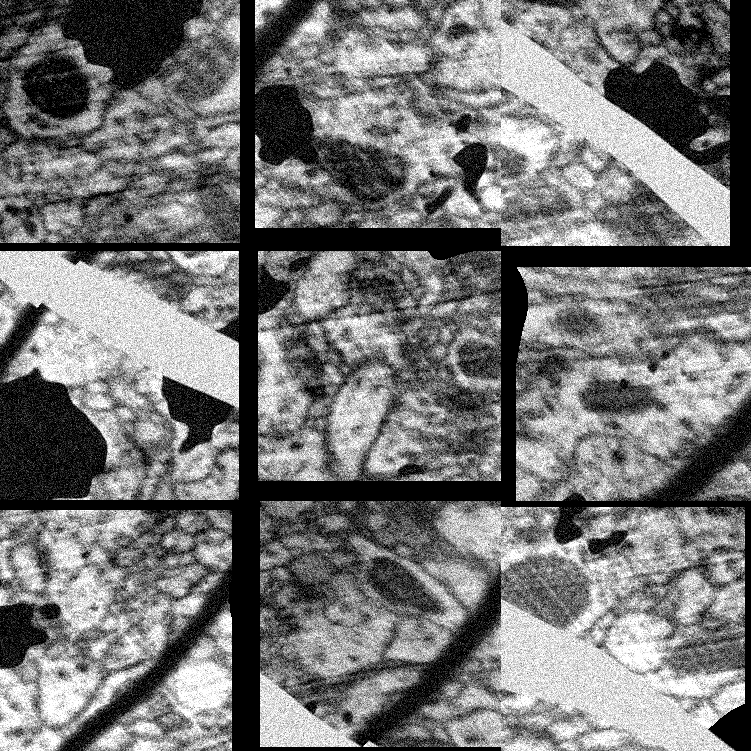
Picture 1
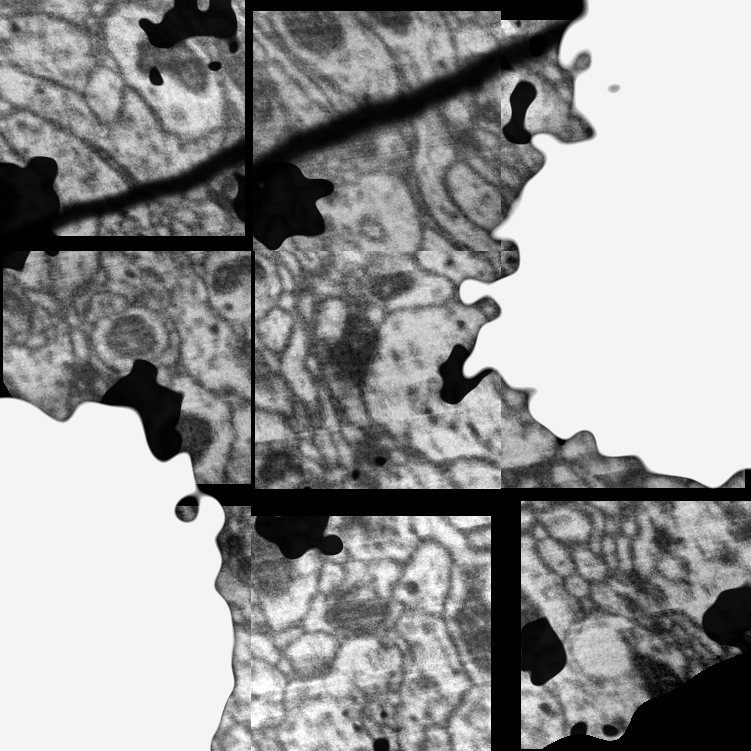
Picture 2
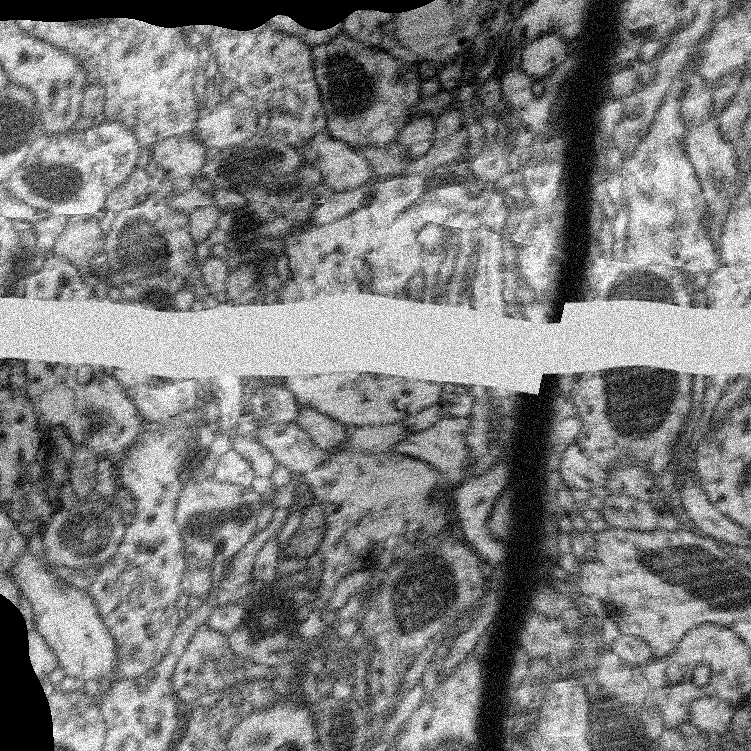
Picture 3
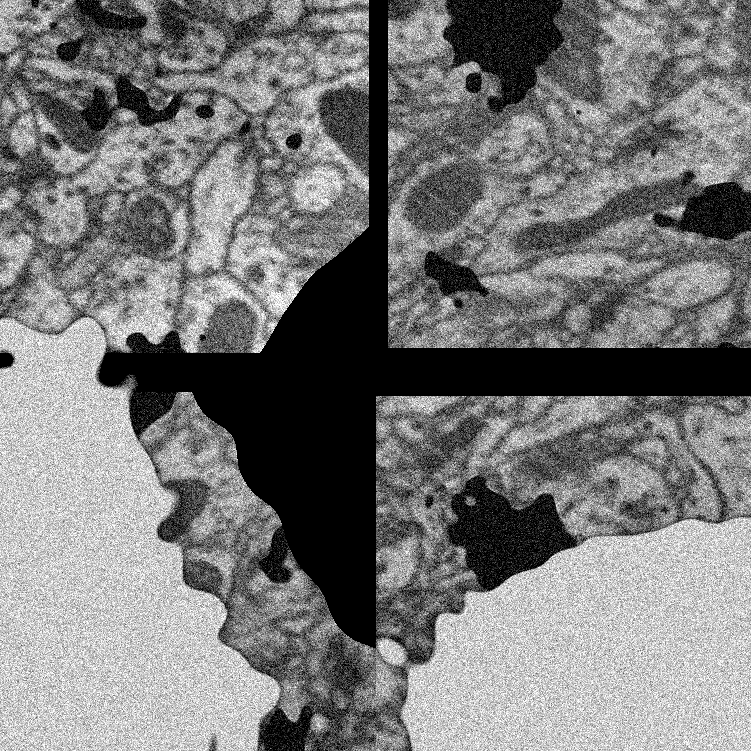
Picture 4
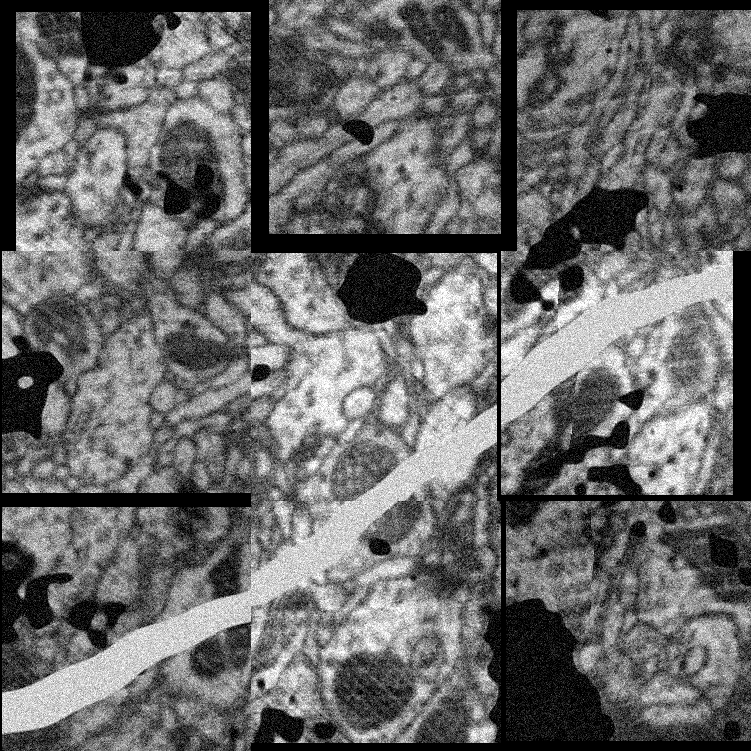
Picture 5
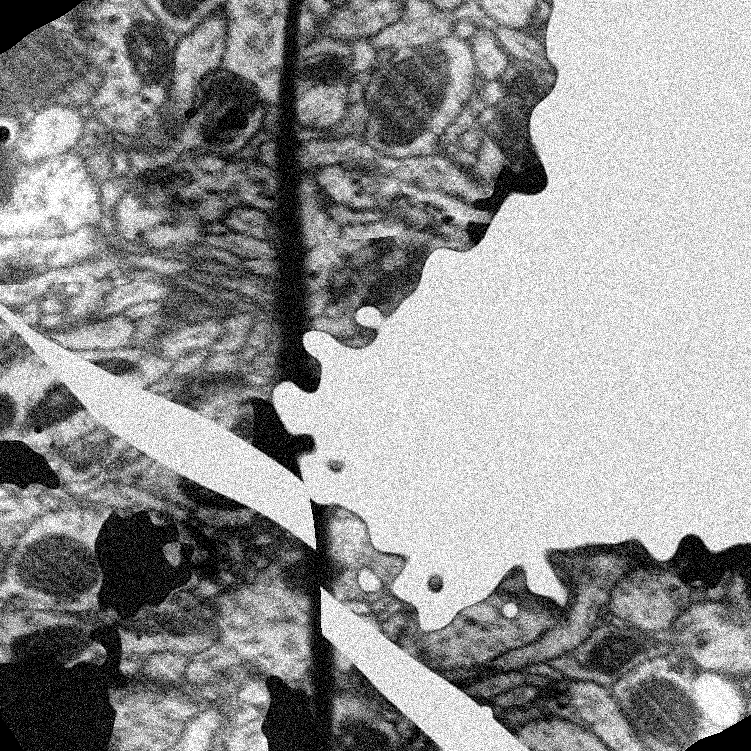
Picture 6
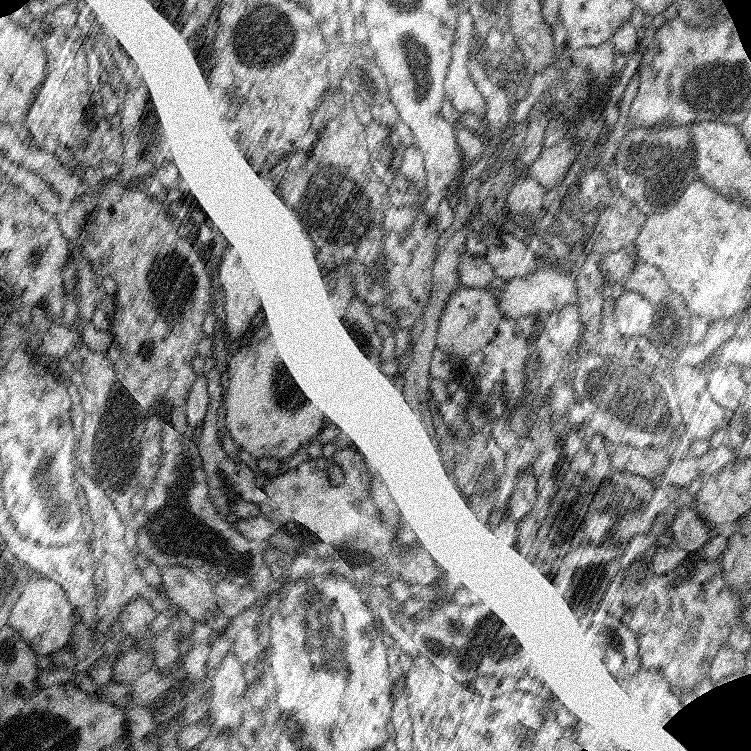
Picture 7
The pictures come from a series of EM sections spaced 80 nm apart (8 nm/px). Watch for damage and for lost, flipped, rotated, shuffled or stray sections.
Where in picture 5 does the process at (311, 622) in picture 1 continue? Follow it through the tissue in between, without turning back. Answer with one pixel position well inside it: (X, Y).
(320, 369)

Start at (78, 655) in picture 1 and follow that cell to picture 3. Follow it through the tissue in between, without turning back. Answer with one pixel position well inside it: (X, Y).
(345, 171)

